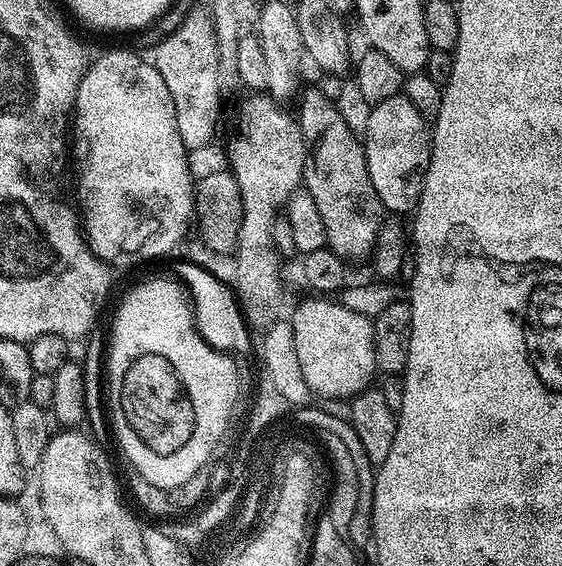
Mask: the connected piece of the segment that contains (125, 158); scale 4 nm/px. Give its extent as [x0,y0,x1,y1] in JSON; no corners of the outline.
[75,50,195,265]

